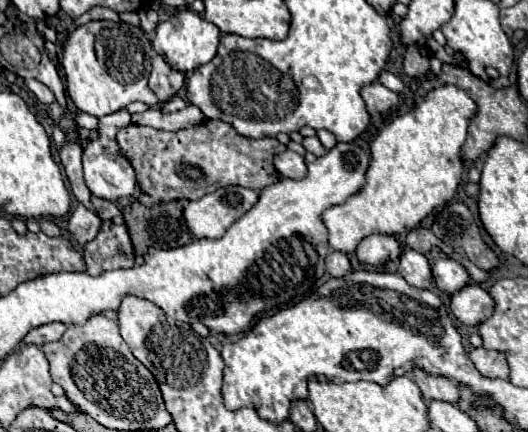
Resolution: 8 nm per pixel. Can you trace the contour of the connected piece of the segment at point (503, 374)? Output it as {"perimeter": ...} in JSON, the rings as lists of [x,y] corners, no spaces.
{"perimeter":[[[476,348],[472,352],[468,352],[470,360],[474,362],[476,370],[484,376],[484,378],[508,378],[508,362],[506,356],[496,352],[496,350],[484,350],[484,348]]]}

